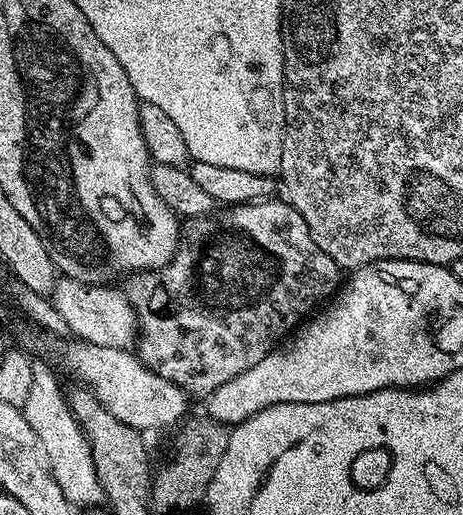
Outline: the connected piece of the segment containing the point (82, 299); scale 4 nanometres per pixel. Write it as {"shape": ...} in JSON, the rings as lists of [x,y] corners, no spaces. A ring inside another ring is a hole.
{"shape":[[[64,276],[58,277],[53,284],[51,301],[55,312],[67,320],[69,334],[74,339],[89,342],[91,345],[103,345],[106,348],[128,350],[137,341],[137,313],[132,304],[120,290],[112,285],[88,286]]]}

